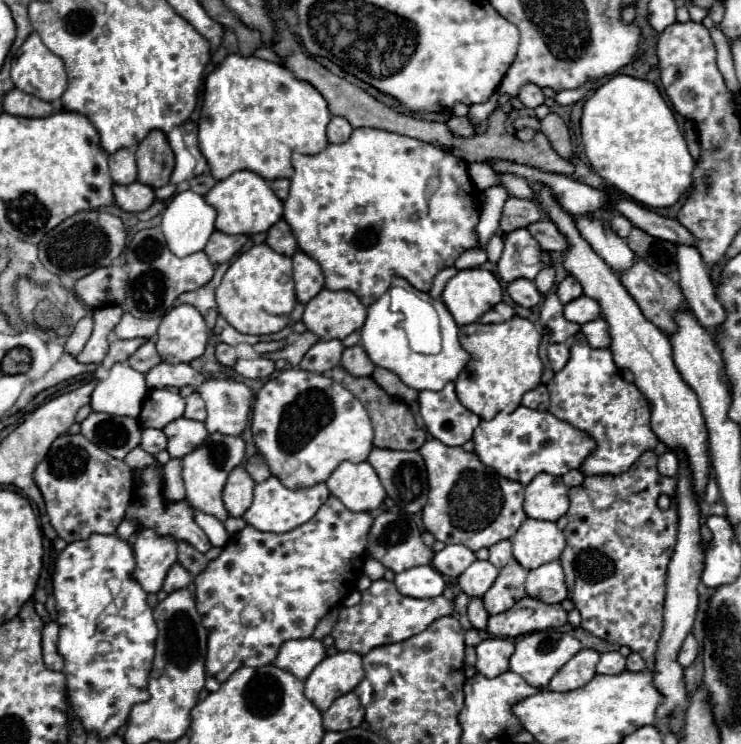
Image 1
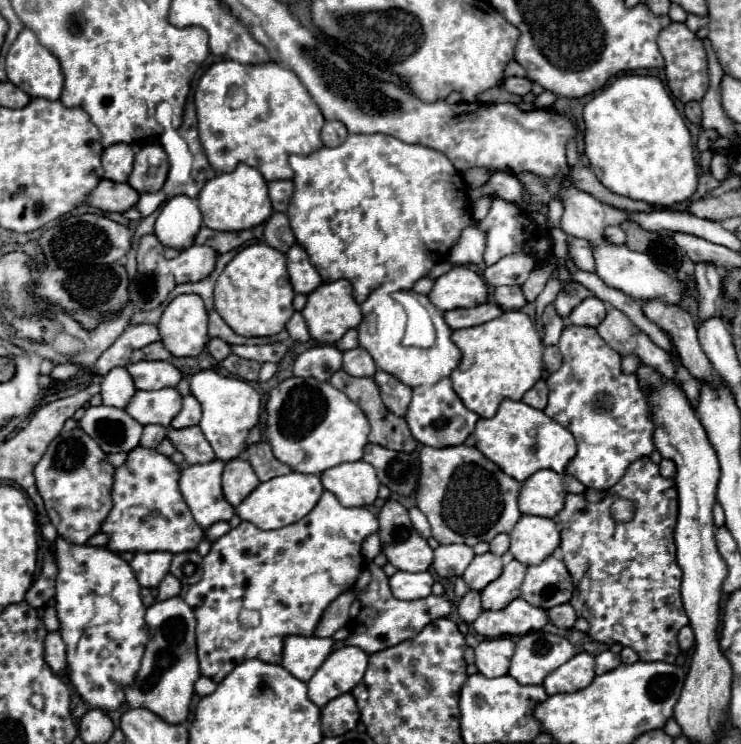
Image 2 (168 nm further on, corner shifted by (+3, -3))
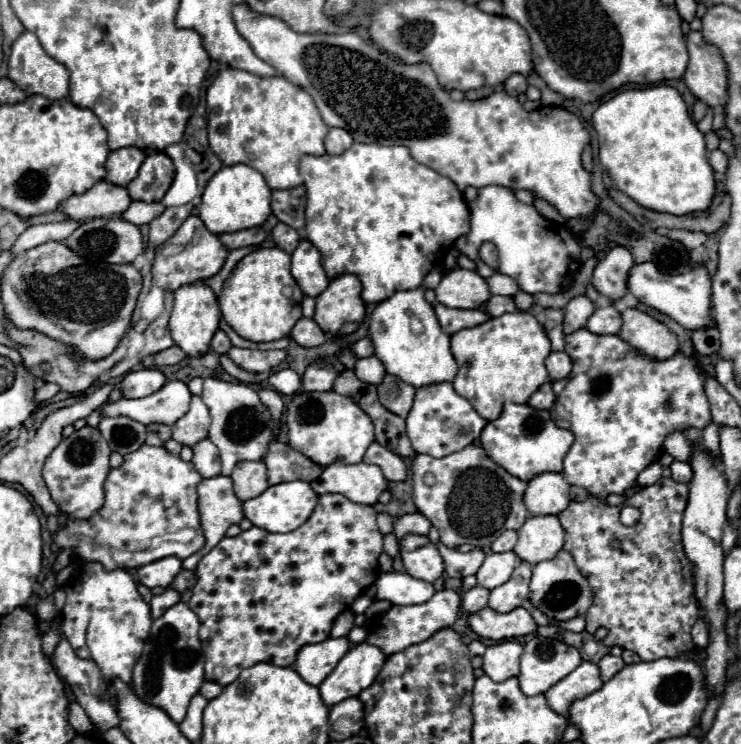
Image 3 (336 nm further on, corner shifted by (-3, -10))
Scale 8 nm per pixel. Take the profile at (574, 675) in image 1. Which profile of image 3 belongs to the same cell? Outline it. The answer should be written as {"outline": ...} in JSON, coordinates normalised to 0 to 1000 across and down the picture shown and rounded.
{"outline":[[[785,890],[775,903],[769,903],[737,930],[737,941],[748,957],[764,962],[769,944],[788,938],[807,925],[812,925],[807,895],[802,890]]]}

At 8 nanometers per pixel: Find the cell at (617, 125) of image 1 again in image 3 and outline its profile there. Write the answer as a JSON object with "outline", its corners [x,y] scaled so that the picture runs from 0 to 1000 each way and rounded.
{"outline":[[[877,116],[866,121],[842,121],[826,129],[821,137],[810,140],[799,153],[799,167],[807,177],[810,194],[810,220],[818,226],[821,237],[826,239],[829,250],[853,263],[869,280],[880,280],[883,285],[901,285],[901,288],[931,288],[953,282],[964,266],[964,228],[953,212],[953,194],[950,180],[939,172],[937,161],[928,153],[928,145],[907,116]]]}

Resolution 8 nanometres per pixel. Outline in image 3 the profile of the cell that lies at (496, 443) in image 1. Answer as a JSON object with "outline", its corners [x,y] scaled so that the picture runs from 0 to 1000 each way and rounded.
{"outline":[[[686,540],[680,543],[675,562],[656,570],[648,591],[650,602],[669,624],[683,629],[691,640],[715,648],[721,640],[734,634],[758,634],[758,618],[775,597],[775,583],[753,575],[737,551]]]}

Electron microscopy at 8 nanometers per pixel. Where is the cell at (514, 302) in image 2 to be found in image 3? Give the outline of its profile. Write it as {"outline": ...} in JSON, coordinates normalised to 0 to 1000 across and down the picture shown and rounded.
{"outline":[[[661,398],[661,403],[656,406],[656,419],[661,425],[677,425],[683,419],[696,419],[696,409],[691,398]]]}

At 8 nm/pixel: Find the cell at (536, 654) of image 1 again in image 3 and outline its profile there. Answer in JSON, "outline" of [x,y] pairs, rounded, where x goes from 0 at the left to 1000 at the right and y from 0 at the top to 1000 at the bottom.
{"outline":[[[721,855],[707,868],[702,884],[702,927],[710,935],[734,933],[742,922],[777,901],[783,890],[785,882],[777,871],[756,860]]]}

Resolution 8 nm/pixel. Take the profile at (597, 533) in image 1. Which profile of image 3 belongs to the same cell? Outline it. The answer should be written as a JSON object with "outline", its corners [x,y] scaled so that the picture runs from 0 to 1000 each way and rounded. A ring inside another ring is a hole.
{"outline":[[[904,642],[872,653],[850,656],[842,661],[845,675],[866,685],[866,696],[856,710],[837,704],[837,680],[818,680],[812,672],[796,667],[788,675],[769,675],[769,680],[753,691],[758,710],[764,712],[761,739],[772,742],[777,761],[799,790],[799,815],[791,823],[791,849],[802,852],[807,844],[818,844],[821,855],[812,860],[818,868],[837,868],[842,874],[858,876],[869,890],[888,884],[915,884],[937,871],[931,858],[931,844],[942,833],[942,809],[937,806],[937,790],[920,790],[923,772],[931,772],[931,755],[923,747],[918,723],[918,699],[928,672],[928,653],[915,651]],[[837,723],[839,737],[823,737],[823,726]]]}

